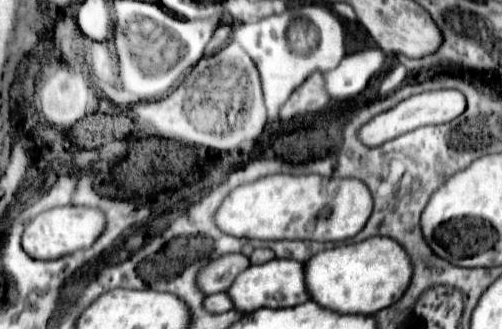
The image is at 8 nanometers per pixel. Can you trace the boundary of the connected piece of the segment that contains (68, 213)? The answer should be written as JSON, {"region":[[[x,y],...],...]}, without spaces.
{"region":[[[75,205],[55,207],[31,219],[31,223],[23,233],[23,249],[35,259],[57,259],[75,253],[79,249],[91,247],[91,243],[99,239],[103,229],[105,229],[105,213],[97,207],[75,207]]]}

